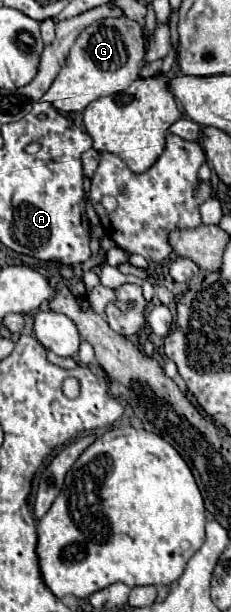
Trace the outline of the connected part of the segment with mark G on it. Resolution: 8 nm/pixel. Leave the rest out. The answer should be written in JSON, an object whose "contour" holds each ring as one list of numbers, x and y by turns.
{"contour":[[128,17,102,19,86,27,74,41,66,65,56,75,52,87,44,93,44,101,52,103,58,111,84,111,88,103,104,97,116,95,128,89,132,81,138,79,138,69,144,63,144,35,136,21]]}

